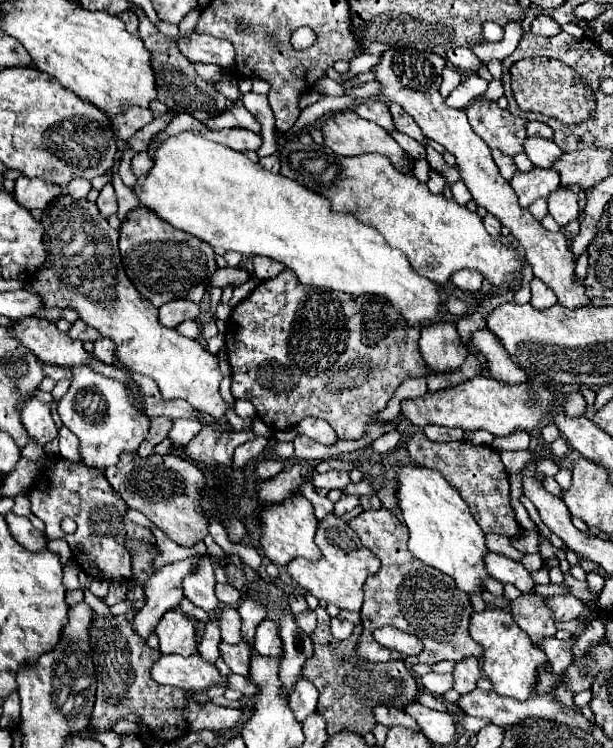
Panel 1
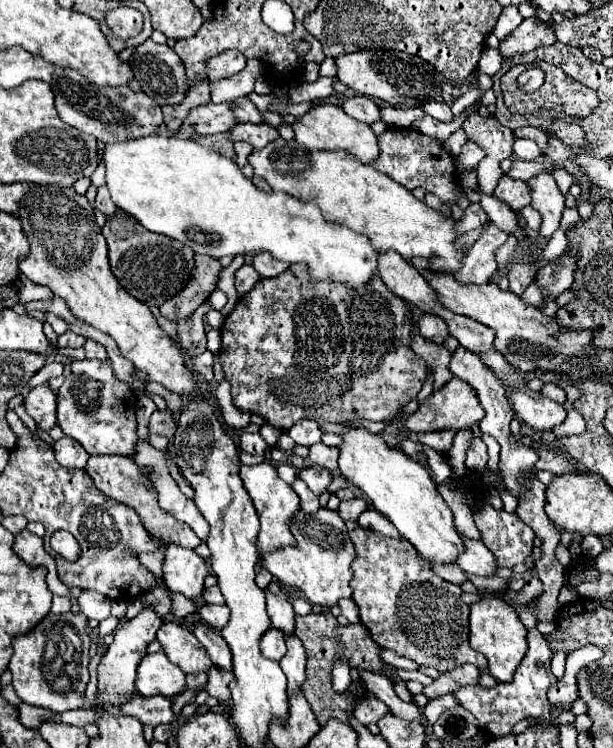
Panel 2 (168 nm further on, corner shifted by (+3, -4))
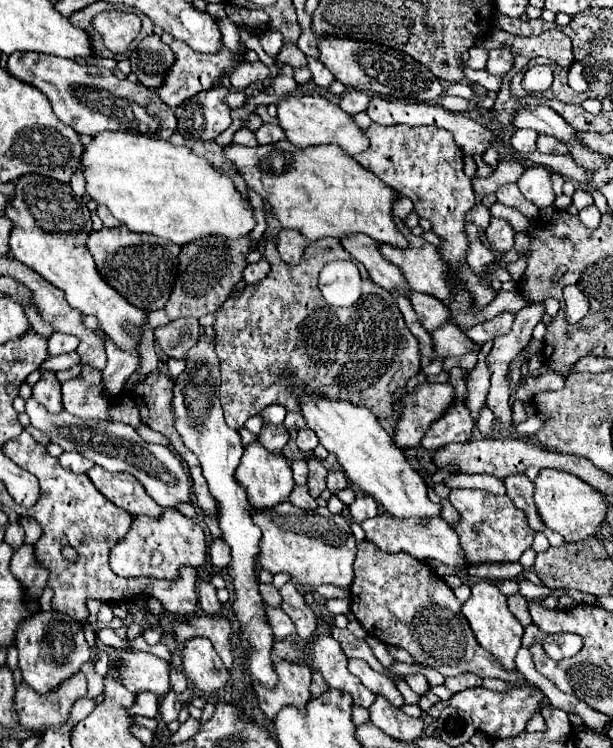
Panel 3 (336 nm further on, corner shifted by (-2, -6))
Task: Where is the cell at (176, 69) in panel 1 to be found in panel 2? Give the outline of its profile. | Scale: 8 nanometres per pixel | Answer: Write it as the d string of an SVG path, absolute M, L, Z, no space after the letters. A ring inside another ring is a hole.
M146 40L144 44L136 46L136 52L128 60L134 78L140 82L142 90L150 94L160 106L166 104L180 104L186 98L188 92L188 80L186 80L186 68L182 66L182 60L168 44L156 44L152 40Z

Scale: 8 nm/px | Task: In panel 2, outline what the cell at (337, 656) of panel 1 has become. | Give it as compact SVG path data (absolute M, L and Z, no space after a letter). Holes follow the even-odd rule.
M308 614L308 616L296 616L296 636L302 640L306 650L306 684L302 686L304 698L312 706L320 726L324 726L330 718L338 718L342 722L350 722L354 716L354 706L358 700L366 698L370 692L364 686L362 680L348 686L342 694L332 688L332 668L336 662L348 662L350 668L366 670L366 672L378 672L382 676L388 676L386 662L380 656L380 648L370 638L366 626L362 624L348 624L340 626L332 614Z

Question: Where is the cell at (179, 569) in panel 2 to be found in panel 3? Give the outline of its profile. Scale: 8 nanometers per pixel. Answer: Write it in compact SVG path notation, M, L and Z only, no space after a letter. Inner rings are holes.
M163 508L159 518L147 516L133 518L127 536L119 540L119 544L115 544L115 548L111 550L111 570L115 570L119 576L125 578L153 576L175 580L179 576L181 566L201 568L205 564L205 552L207 546L203 528L175 508Z

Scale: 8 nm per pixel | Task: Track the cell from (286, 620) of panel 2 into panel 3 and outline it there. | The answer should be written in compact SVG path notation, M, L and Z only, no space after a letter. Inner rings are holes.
M259 584L259 594L261 594L263 602L267 602L269 606L279 606L281 604L281 594L273 584Z

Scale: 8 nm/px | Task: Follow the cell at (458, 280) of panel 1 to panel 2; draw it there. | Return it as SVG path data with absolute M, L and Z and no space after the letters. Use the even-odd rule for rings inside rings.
M494 224L482 232L482 236L476 240L476 244L470 248L468 256L464 258L462 270L458 270L454 276L458 282L470 286L470 284L488 284L492 274L496 272L496 260L494 250L504 244L508 238L506 232L498 230Z

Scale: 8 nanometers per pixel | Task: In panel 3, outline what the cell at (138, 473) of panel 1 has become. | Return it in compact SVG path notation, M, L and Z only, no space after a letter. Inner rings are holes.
M93 466L87 472L87 476L95 484L95 488L107 500L111 500L115 506L127 510L133 516L147 514L151 518L159 518L161 506L155 504L155 500L151 496L147 496L145 488L139 484L139 480L135 480L135 476L125 474L125 472L123 474L111 474L99 466Z

